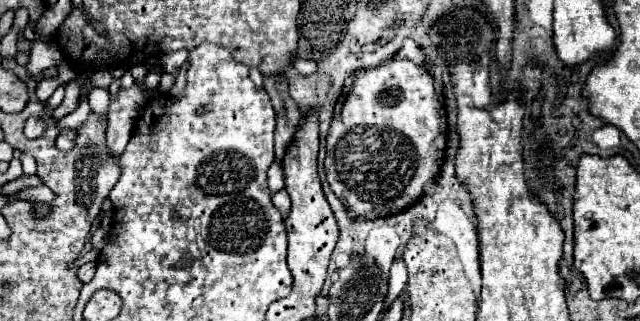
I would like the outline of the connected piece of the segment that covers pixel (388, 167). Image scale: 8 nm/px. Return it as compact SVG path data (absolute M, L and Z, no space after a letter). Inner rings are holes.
M395 58L373 70L359 70L341 114L331 122L327 136L325 172L331 190L357 216L377 212L379 216L397 214L421 200L425 184L439 172L439 148L433 144L443 134L443 116L439 112L439 96L427 64L415 64L407 58Z

